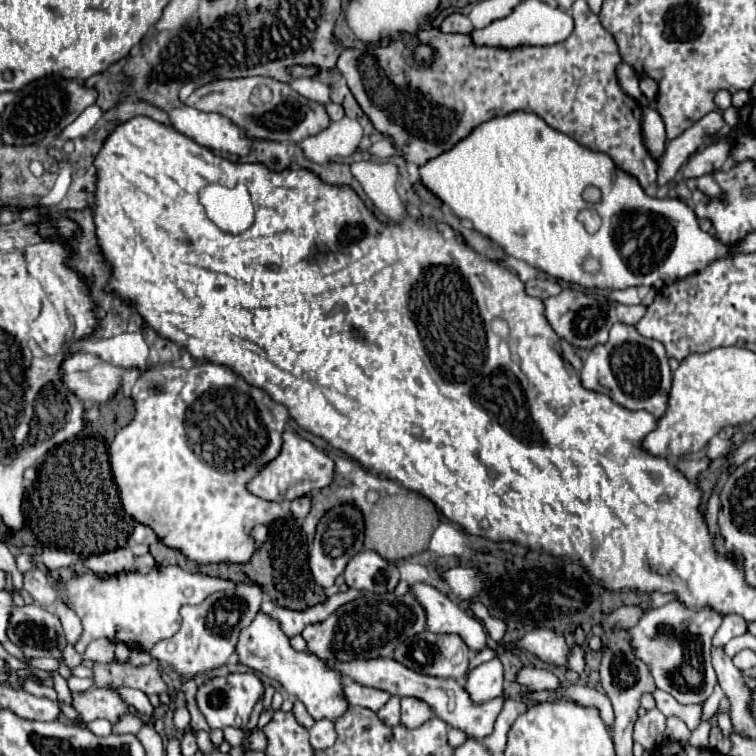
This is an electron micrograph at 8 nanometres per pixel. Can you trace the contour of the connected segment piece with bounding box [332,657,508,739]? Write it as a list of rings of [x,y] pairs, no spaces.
[[[376,657],[376,659],[352,659],[352,661],[332,661],[334,667],[338,671],[342,671],[344,675],[348,675],[350,679],[362,683],[362,685],[372,685],[376,689],[388,689],[390,695],[400,695],[400,697],[420,697],[422,701],[426,701],[432,711],[444,719],[448,725],[462,729],[468,737],[486,737],[488,733],[492,733],[492,725],[504,705],[504,701],[508,697],[500,695],[484,705],[476,705],[468,693],[464,693],[464,687],[458,681],[452,679],[440,679],[440,677],[428,677],[422,673],[416,673],[412,669],[408,669],[406,665],[402,665],[400,661],[392,659],[392,657]]]

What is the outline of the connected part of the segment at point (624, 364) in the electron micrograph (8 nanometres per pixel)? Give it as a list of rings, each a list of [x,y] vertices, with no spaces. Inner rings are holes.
[[[616,323],[610,329],[608,341],[602,345],[596,345],[590,351],[580,371],[580,377],[586,389],[604,393],[618,405],[632,411],[646,409],[654,413],[654,417],[662,417],[668,405],[668,389],[672,383],[672,371],[668,367],[664,345],[656,339],[642,337],[634,325]]]

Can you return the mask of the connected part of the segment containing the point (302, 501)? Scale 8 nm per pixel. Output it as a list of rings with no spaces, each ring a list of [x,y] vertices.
[[[302,495],[302,497],[296,497],[292,501],[292,517],[296,519],[304,519],[310,511],[310,497],[308,495]]]

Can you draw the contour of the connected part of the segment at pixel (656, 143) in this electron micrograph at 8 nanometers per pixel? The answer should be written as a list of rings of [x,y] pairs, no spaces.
[[[644,107],[642,135],[644,135],[644,145],[646,145],[648,153],[654,159],[658,159],[666,147],[666,131],[664,131],[664,123],[662,123],[662,117],[658,115],[658,111],[654,111],[650,107]]]

